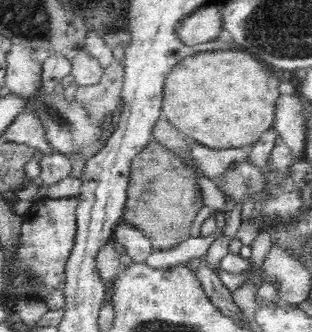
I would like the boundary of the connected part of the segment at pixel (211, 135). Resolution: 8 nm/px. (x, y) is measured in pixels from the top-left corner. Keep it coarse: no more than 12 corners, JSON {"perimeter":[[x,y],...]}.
{"perimeter":[[249,53],[188,56],[163,116],[212,149],[274,126],[281,81]]}

